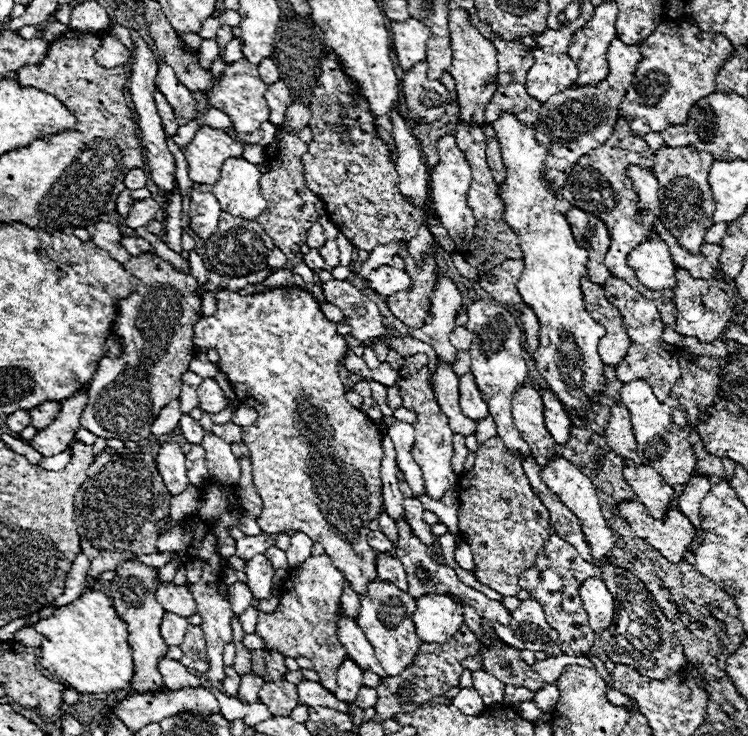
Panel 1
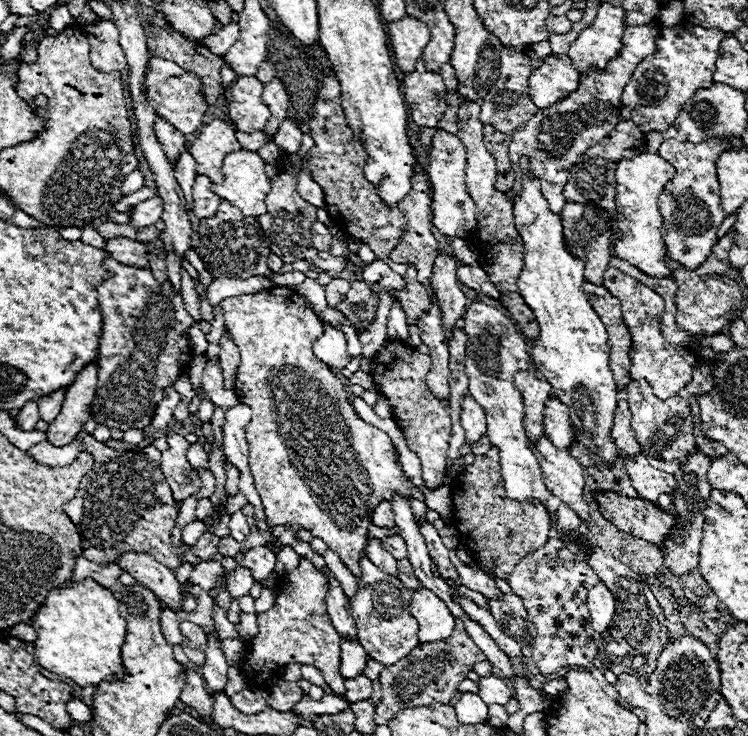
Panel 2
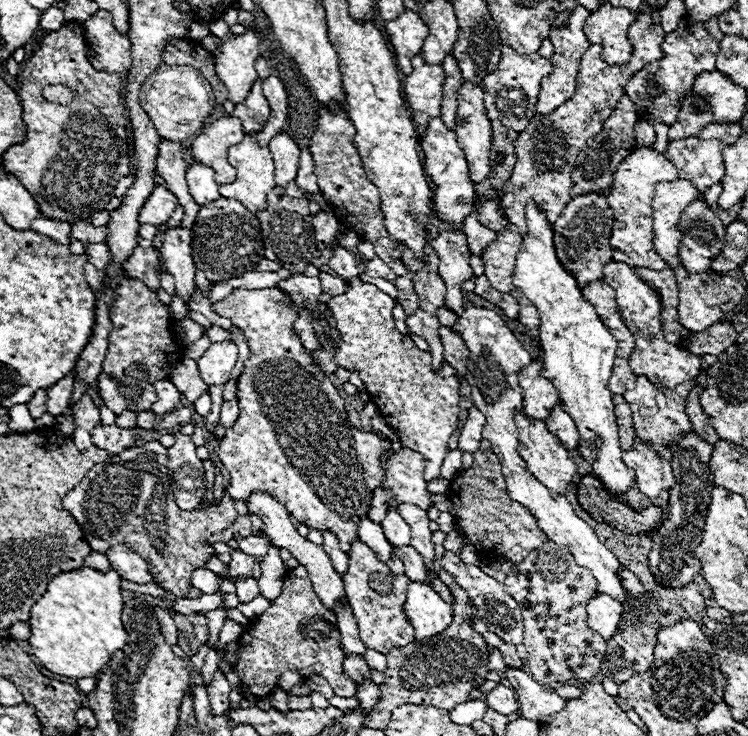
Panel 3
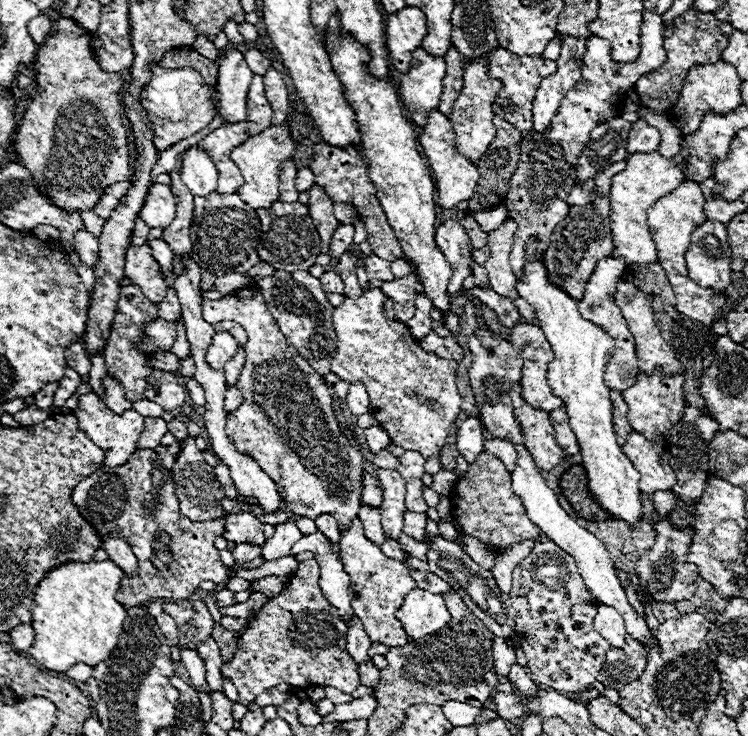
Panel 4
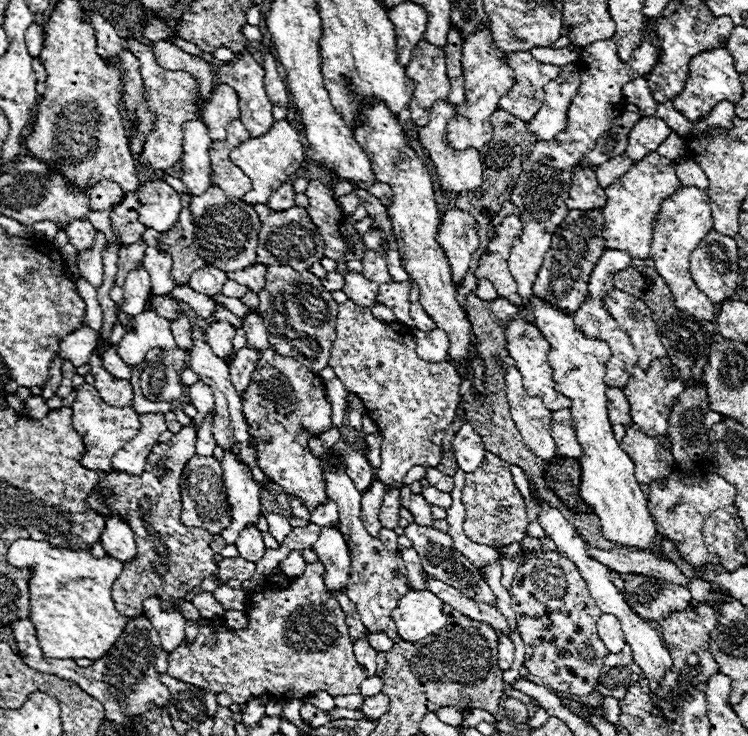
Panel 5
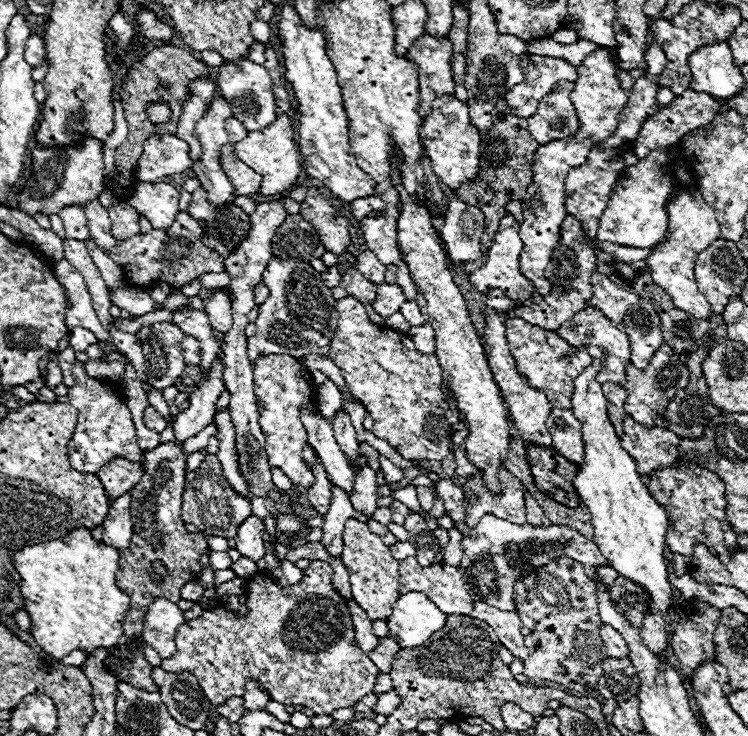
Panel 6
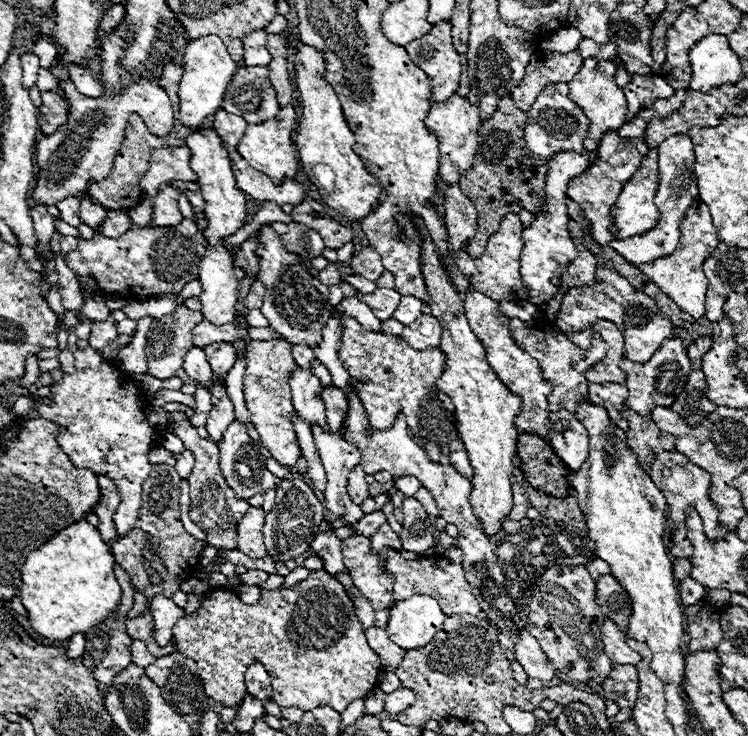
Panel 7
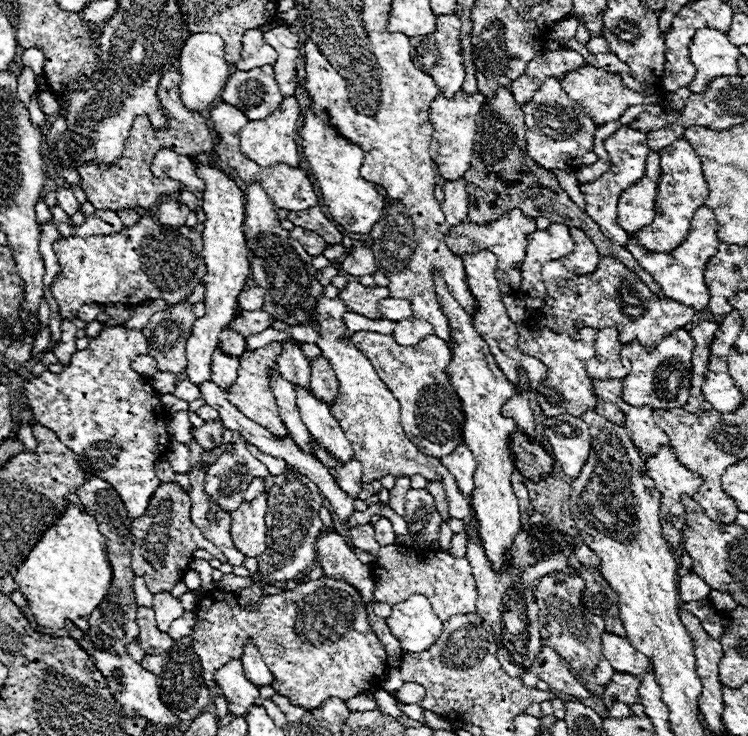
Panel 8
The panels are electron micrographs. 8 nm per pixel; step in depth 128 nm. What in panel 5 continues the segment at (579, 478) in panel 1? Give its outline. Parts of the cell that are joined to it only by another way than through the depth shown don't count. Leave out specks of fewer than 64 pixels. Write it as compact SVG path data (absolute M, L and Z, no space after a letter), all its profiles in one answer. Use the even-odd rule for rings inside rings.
M508 366L506 376L506 398L510 404L512 420L522 436L522 442L542 460L550 462L556 458L556 446L550 436L550 410L538 396L528 396L522 386L522 376L516 366Z

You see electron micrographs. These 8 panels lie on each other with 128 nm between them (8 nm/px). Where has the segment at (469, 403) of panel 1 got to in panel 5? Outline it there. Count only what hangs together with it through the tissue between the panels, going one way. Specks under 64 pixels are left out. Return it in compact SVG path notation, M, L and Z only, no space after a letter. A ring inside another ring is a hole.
M470 424L460 426L460 430L456 432L452 440L452 446L454 446L454 456L456 456L458 466L468 474L476 470L480 462L484 460L486 450L482 446L482 438L472 430Z

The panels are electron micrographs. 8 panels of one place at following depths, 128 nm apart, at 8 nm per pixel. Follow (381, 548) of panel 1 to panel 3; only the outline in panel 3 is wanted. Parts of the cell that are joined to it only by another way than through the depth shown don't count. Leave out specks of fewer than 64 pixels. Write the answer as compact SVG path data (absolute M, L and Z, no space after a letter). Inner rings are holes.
M404 546L404 548L396 548L396 554L398 558L404 562L406 566L406 576L412 580L412 582L424 582L424 584L430 584L432 578L438 578L438 574L434 570L428 570L422 556L412 548L412 546Z

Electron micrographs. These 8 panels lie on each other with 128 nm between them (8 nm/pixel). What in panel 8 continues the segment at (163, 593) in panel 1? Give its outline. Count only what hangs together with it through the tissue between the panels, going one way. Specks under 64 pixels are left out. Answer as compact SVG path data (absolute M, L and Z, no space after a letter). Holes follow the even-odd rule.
M108 326L90 340L86 350L78 350L60 374L46 370L24 386L36 422L50 428L78 456L88 474L104 478L120 494L130 518L146 514L150 498L160 486L154 464L170 444L160 394L148 378L132 370L132 360L140 354L148 354L140 328Z

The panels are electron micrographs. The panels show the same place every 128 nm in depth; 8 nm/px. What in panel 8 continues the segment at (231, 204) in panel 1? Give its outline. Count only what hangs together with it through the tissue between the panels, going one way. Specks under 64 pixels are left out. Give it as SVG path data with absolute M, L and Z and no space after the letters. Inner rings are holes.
M288 96L282 100L282 104L264 120L250 120L242 130L240 130L240 150L248 154L256 164L270 168L274 164L288 164L288 166L298 166L298 144L296 144L296 126L300 120L300 106L294 96Z

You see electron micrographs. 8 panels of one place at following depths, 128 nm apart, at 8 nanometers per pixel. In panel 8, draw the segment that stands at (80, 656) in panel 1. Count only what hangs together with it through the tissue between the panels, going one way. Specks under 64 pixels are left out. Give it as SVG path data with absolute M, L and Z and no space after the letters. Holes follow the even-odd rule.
M68 502L62 516L30 550L14 580L26 596L36 622L42 626L62 628L64 620L90 616L104 600L112 580L112 568L106 558L104 536L98 532L98 522L88 512L82 512L78 504ZM136 576L133 582L133 591L138 606L151 608L154 600L154 594L150 592L144 578Z

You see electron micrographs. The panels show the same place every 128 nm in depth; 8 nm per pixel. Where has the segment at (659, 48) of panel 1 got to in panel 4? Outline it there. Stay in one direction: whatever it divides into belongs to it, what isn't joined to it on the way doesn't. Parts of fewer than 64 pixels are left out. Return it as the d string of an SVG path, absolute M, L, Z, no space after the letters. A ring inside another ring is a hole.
M690 8L682 16L674 18L672 24L664 28L664 50L666 50L666 62L656 68L654 72L644 74L636 82L636 94L640 96L642 104L658 114L668 114L676 100L680 98L684 78L692 66L706 64L706 62L716 62L722 56L722 50L728 46L728 38L732 34L732 24L720 22L714 18L710 12L698 12Z

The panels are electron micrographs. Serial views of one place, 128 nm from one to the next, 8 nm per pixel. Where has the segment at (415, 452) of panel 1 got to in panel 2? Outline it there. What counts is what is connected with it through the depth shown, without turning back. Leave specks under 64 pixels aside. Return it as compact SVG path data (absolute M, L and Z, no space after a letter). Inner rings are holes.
M388 338L378 354L372 358L370 376L378 392L390 402L392 414L398 418L396 424L406 434L410 450L414 450L422 462L422 480L428 488L434 488L442 482L446 470L446 450L450 442L452 420L448 400L436 398L426 384L426 374L430 372L430 366L432 362L428 354L420 354L410 344Z

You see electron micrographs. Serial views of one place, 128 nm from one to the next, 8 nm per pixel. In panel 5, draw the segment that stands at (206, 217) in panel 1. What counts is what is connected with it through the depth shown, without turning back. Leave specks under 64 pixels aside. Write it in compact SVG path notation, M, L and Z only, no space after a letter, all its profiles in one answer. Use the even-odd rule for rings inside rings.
M188 120L182 124L184 132L184 158L182 158L182 182L192 196L202 194L212 186L210 180L210 136L202 120Z

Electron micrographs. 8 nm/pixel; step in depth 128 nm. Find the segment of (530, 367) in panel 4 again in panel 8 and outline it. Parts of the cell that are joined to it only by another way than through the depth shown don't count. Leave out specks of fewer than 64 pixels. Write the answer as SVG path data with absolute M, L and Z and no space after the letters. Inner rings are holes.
M518 324L518 346L524 354L532 354L536 358L540 358L548 372L546 372L546 380L542 382L542 386L546 386L548 390L552 390L552 400L556 402L538 402L544 416L552 418L556 414L576 414L582 416L588 410L596 408L596 394L592 388L592 380L586 374L586 364L596 356L594 352L594 344L592 342L578 342L572 340L570 334L556 334L548 328L530 328L526 324Z

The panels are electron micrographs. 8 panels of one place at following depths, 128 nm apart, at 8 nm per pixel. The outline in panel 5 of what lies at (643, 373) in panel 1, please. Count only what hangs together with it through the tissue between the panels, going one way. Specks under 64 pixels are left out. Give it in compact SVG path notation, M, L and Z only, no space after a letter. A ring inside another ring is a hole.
M614 288L604 298L604 308L632 338L638 354L638 366L642 370L648 370L654 358L666 356L666 350L656 332L656 324L652 320L652 310L640 298Z

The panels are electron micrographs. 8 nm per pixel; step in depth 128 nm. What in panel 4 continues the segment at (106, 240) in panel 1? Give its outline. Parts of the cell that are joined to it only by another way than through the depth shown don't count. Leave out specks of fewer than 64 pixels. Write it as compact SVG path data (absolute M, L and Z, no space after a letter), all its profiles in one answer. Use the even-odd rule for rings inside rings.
M128 246L126 250L126 276L140 286L142 294L156 306L166 296L166 282L160 276L158 264L150 254L150 246Z

